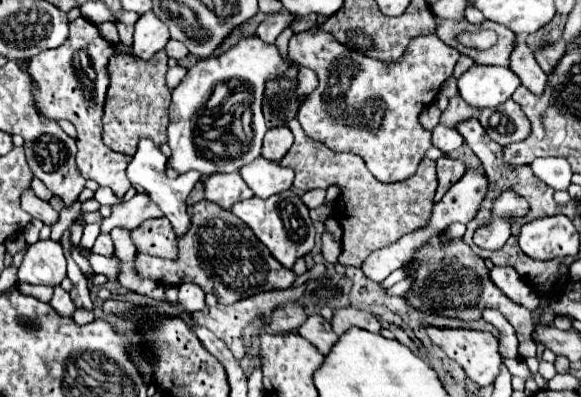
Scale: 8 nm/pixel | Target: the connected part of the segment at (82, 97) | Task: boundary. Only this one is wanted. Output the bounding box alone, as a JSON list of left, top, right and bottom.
[27,17,131,197]

